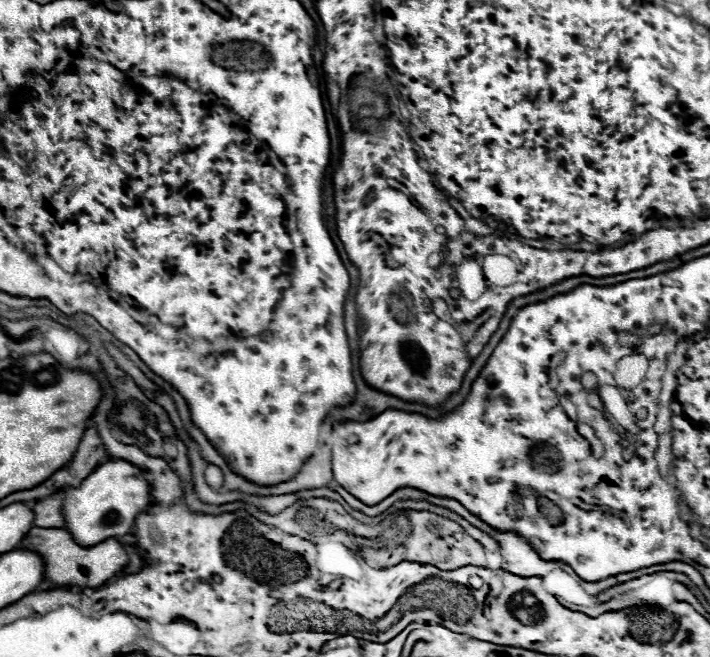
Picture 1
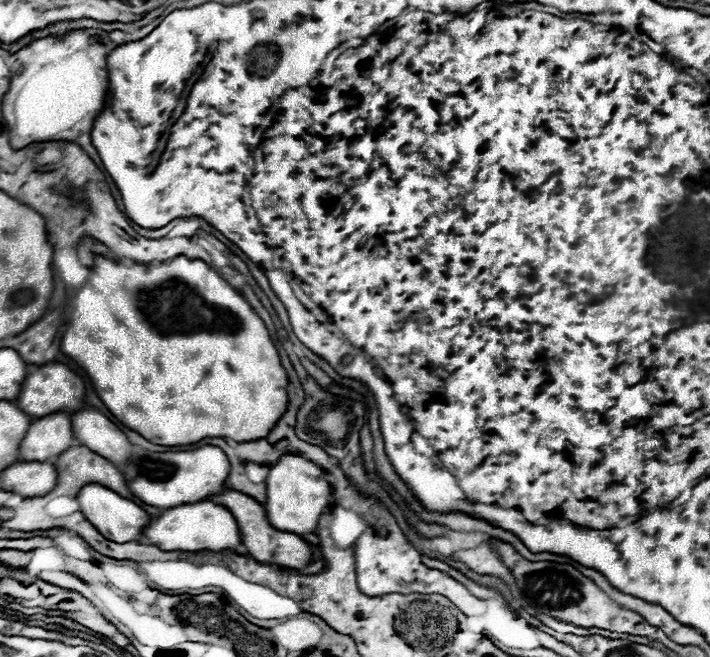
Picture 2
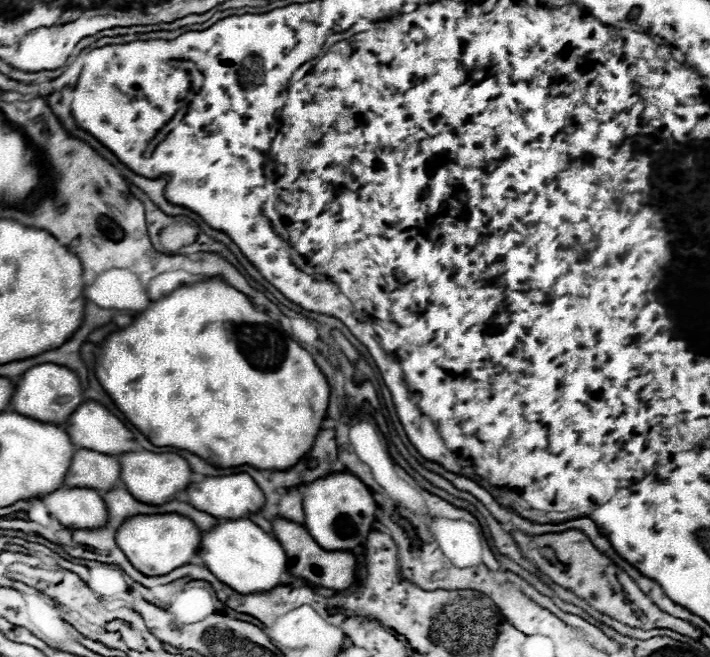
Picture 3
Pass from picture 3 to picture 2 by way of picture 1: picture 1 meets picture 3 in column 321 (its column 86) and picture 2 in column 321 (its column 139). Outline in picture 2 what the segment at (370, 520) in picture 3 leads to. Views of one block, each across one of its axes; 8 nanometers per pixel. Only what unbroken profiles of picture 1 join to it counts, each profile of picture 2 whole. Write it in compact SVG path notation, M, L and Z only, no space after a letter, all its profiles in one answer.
M282 456L278 462L274 462L266 478L268 500L264 504L270 524L294 534L314 532L318 526L318 518L332 508L332 488L324 474L324 468L302 456Z

